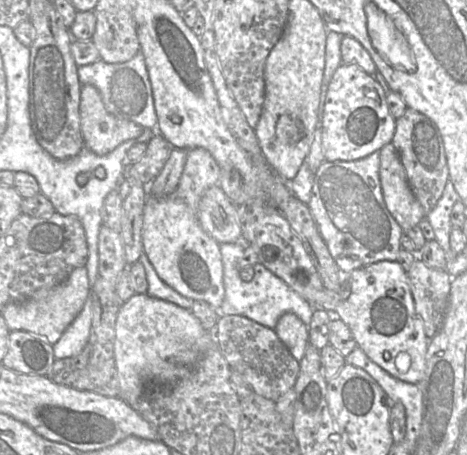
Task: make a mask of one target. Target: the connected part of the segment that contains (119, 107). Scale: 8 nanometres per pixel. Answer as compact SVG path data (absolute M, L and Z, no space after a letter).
M141 51L127 62L107 63L100 59L92 64L78 66L77 72L82 86L89 84L99 91L103 104L110 114L117 118L130 120L143 128L157 127L158 118L152 87Z

